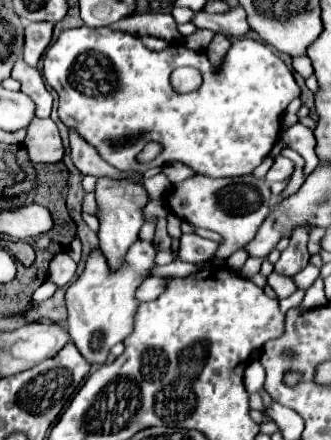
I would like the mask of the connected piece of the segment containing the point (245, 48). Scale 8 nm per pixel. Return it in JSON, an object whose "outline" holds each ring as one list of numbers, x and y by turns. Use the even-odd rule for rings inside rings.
{"outline":[[77,27,59,35,59,39,47,49,43,63,43,77,59,95,61,121,77,135,83,135,83,139,87,139,87,143,91,143,91,147,95,147,107,163,121,171,147,171,171,161,181,161,195,173,211,177,253,173,279,139,285,107,301,95,289,67,265,43,249,37,233,39,221,67,215,67,205,51,193,51,183,43,171,43,163,51,151,51,131,33,113,31,111,27],[181,65,191,65,201,71,203,85,197,91,177,93,171,87,169,77,173,69],[151,141,161,145,161,153,149,163,139,163,137,155]]}

